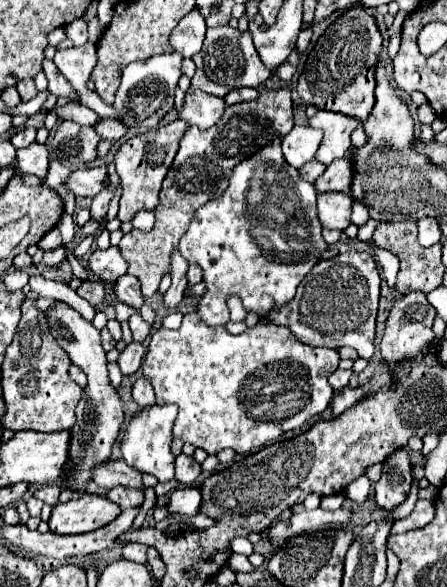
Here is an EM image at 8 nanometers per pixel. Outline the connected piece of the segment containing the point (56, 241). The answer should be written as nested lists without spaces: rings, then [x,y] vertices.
[[[54,227],[50,233],[46,233],[46,235],[42,237],[42,241],[38,243],[38,247],[40,247],[42,251],[52,251],[52,249],[62,247],[62,237],[60,237],[58,227]]]

